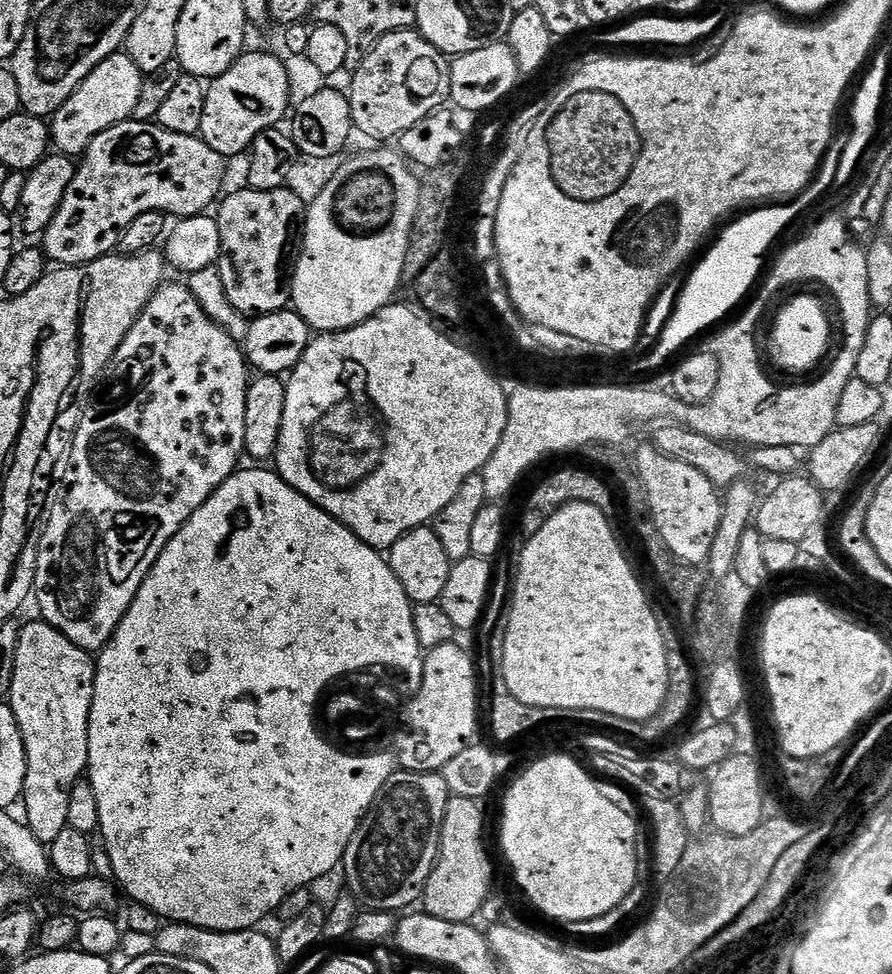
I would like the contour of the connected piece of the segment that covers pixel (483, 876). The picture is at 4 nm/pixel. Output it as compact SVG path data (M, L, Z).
M449 795L440 831L440 856L424 887L422 908L434 918L466 924L475 921L493 891L492 860L484 849L484 808L479 799Z

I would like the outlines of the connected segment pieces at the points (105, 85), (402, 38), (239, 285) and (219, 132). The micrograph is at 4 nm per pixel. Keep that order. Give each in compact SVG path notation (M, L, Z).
M124 50L114 53L98 66L94 66L94 70L90 70L90 74L77 86L74 94L70 94L70 98L66 98L63 106L50 117L51 147L61 156L83 157L90 146L90 142L94 142L94 138L98 138L98 134L118 126L124 120L132 119L134 106L138 106L138 94L142 94L144 77L145 73L140 72L138 66L134 66L134 62Z
M416 30L386 34L371 50L364 53L364 61L351 75L352 89L347 89L346 95L350 102L353 125L358 130L363 130L365 134L370 134L370 138L378 142L395 141L403 132L410 130L410 126L422 122L422 118L426 118L431 112L443 109L452 94L449 57L436 49Z
M287 186L278 190L241 188L241 192L227 193L214 212L218 234L222 234L218 267L230 306L246 318L255 318L285 311L291 305L292 273L300 254L306 201Z
M245 51L222 75L217 76L206 88L206 110L202 110L202 126L199 137L220 156L231 158L231 156L243 157L249 151L258 138L258 134L265 132L267 128L277 127L280 119L287 117L290 112L288 99L292 96L292 80L288 77L288 68L276 56L268 52Z

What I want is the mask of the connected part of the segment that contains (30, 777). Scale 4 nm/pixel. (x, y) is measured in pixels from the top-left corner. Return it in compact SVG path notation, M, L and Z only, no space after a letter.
M25 623L21 627L8 700L24 735L28 763L22 816L45 846L68 827L70 794L88 771L88 727L95 681L96 660L87 648L70 642L52 624Z

